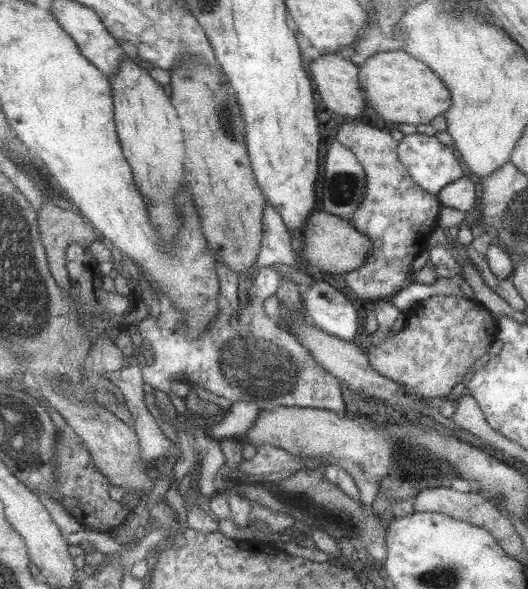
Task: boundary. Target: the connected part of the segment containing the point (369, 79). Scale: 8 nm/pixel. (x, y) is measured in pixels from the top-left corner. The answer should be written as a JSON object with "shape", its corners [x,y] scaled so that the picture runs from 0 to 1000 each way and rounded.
{"shape":[[[761,83],[723,87],[703,93],[678,112],[676,139],[695,182],[725,205],[744,211],[777,211],[792,214],[813,211],[828,195],[839,195],[850,178],[854,163],[843,143],[803,107]]]}

